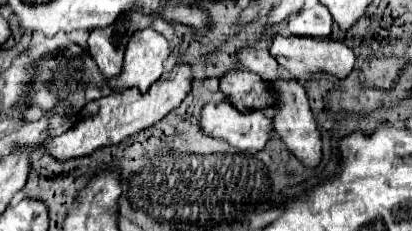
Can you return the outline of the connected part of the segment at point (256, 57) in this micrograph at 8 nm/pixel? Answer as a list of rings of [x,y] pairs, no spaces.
[[[261,42],[261,46],[245,48],[237,54],[237,60],[251,72],[263,76],[265,80],[277,80],[279,78],[279,64],[269,52],[269,42]]]

